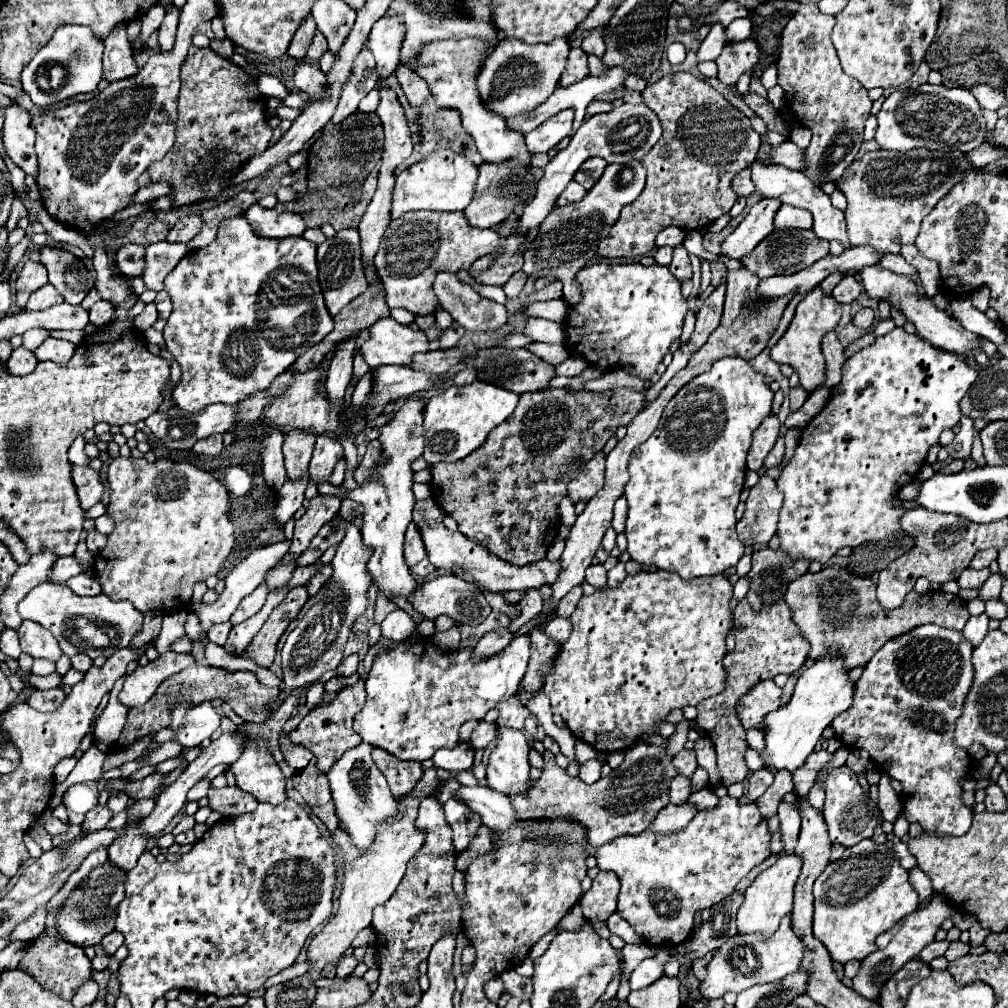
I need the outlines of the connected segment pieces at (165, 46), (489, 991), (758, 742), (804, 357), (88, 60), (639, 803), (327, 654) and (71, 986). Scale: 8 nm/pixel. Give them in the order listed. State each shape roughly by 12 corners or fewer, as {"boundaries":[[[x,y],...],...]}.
{"boundaries":[[[172,8],[158,30],[160,48],[170,52],[180,10]],[[500,977],[486,983],[487,998],[496,1003],[504,992]],[[748,730],[746,738],[750,748],[762,752],[764,734],[760,730]],[[820,286],[798,304],[770,350],[798,372],[808,394],[826,382],[822,338],[840,304]],[[60,26],[22,72],[36,106],[94,92],[104,42]],[[658,746],[628,748],[588,786],[546,750],[520,818],[574,820],[590,844],[644,832],[678,776]],[[348,524],[332,580],[282,648],[286,692],[340,664],[370,604],[372,548]],[[50,934],[36,938],[18,968],[72,1000],[92,980],[80,946]]]}

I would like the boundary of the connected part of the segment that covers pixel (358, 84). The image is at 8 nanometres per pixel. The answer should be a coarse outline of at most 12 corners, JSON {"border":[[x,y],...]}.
{"border":[[364,44],[342,88],[332,122],[344,122],[378,84],[376,60]]}

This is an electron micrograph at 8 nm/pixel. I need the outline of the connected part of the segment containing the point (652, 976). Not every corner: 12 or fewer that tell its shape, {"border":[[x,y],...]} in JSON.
{"border":[[644,960],[630,974],[630,988],[650,986],[664,974],[664,964]]}

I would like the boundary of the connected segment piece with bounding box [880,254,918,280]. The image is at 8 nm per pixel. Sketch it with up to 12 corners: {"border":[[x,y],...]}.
{"border":[[886,254],[880,266],[918,280],[916,268],[900,254]]}

